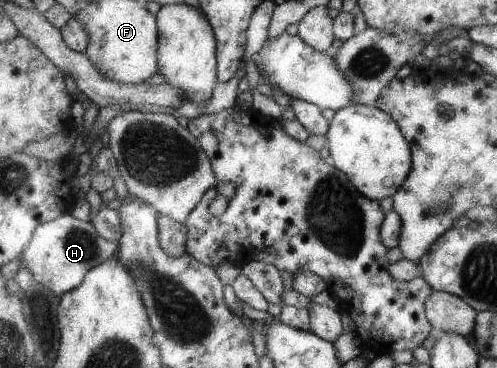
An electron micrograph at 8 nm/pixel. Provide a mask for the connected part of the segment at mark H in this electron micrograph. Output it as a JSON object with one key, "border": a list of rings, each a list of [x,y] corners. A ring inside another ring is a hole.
{"border":[[[68,212],[42,223],[20,257],[32,273],[32,282],[43,284],[62,297],[78,288],[88,272],[114,257],[118,250],[119,243],[104,238],[92,221],[79,220]]]}

